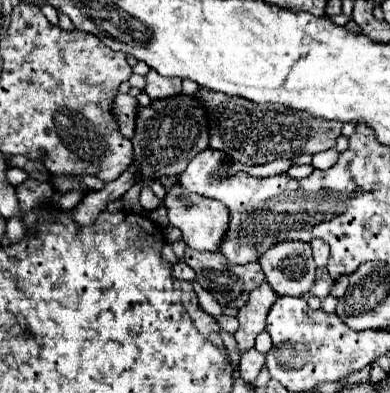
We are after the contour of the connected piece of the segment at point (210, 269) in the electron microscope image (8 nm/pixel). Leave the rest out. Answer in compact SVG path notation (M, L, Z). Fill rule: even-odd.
M186 247L184 253L184 261L194 269L196 279L200 281L200 285L210 291L214 295L214 299L222 305L222 307L236 307L240 309L246 301L252 289L256 289L262 281L264 281L264 271L260 269L260 263L246 263L246 265L232 265L228 263L220 253L208 253L208 251L194 251L190 247Z

